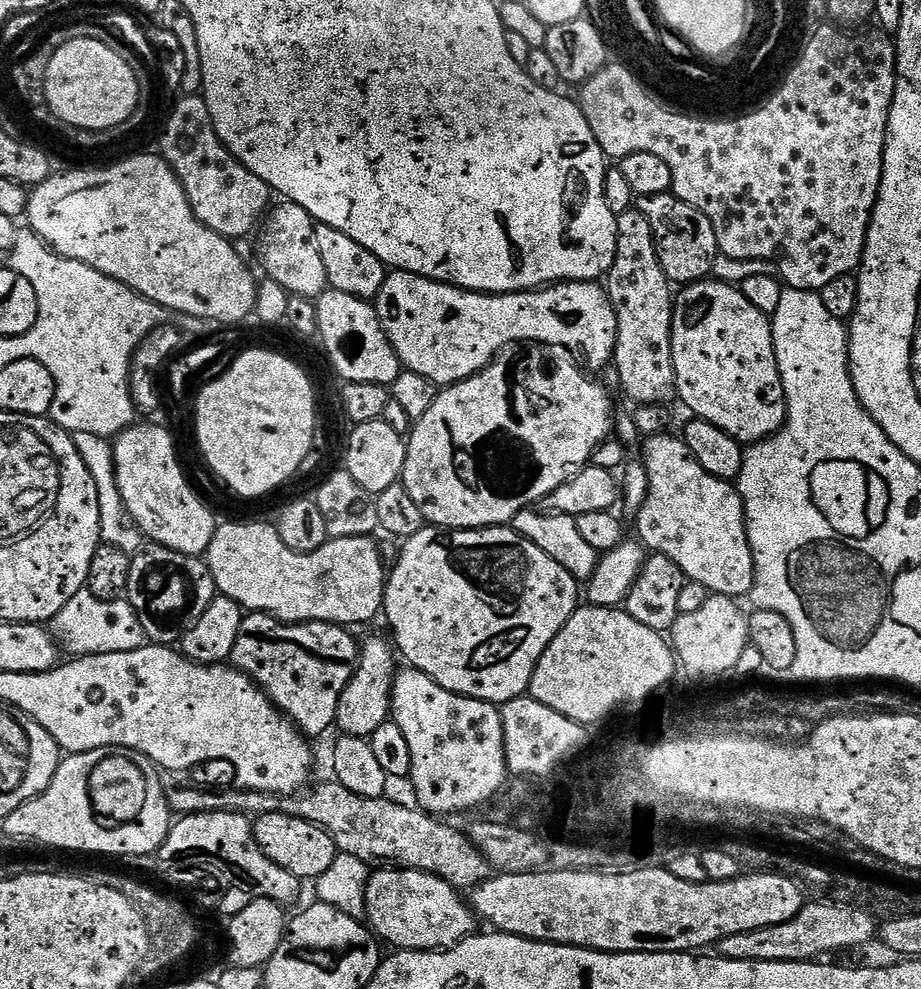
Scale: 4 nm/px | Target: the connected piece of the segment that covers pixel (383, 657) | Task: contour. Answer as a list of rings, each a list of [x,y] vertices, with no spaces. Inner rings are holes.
[[[372,636],[368,641],[363,641],[356,673],[350,678],[346,690],[342,690],[335,725],[345,736],[370,738],[374,730],[378,730],[378,726],[382,726],[382,722],[386,722],[391,717],[392,683],[396,681],[398,656],[393,645],[385,640],[380,636]]]

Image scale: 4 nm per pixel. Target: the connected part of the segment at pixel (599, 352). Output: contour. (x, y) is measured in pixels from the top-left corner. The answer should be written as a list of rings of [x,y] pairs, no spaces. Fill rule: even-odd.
[[[389,271],[374,307],[401,365],[438,386],[478,374],[513,344],[565,348],[585,369],[604,368],[616,355],[618,318],[607,291],[595,280],[570,280],[531,292],[466,292],[409,272]]]

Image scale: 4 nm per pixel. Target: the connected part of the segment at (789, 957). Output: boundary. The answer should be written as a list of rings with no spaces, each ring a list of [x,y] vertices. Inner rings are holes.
[[[815,902],[805,903],[802,910],[798,910],[798,914],[794,914],[794,918],[790,918],[790,922],[782,922],[774,926],[766,926],[762,930],[750,930],[746,934],[730,934],[730,938],[722,938],[714,946],[715,955],[722,957],[723,960],[737,960],[738,962],[816,962],[827,952],[844,952],[847,948],[860,948],[863,944],[868,944],[878,936],[878,922],[870,914],[866,914],[862,910],[854,910],[850,906],[838,906],[837,904],[817,904]]]

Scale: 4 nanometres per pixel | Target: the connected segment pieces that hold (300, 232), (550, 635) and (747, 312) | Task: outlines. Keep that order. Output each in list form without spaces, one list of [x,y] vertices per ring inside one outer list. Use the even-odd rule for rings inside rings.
[[[292,201],[277,203],[265,217],[258,232],[258,250],[262,252],[265,275],[282,286],[289,295],[319,299],[327,291],[326,266],[319,253],[316,222],[302,206]]]
[[[425,526],[418,534],[403,541],[401,548],[404,549],[401,550],[396,565],[393,568],[391,565],[386,576],[382,609],[383,619],[388,619],[388,624],[392,627],[393,637],[391,636],[391,639],[398,649],[399,655],[403,659],[405,656],[411,667],[416,668],[419,672],[425,672],[427,676],[434,678],[434,682],[438,682],[446,690],[456,692],[458,695],[485,700],[486,703],[497,706],[510,702],[516,696],[525,695],[542,654],[546,654],[546,650],[550,646],[550,642],[554,642],[558,630],[562,630],[562,626],[566,626],[566,622],[576,613],[577,607],[581,603],[582,588],[570,574],[570,570],[562,570],[562,566],[558,566],[558,562],[554,562],[554,558],[550,558],[550,554],[542,554],[542,550],[538,550],[538,546],[534,546],[534,542],[522,538],[511,526],[469,528],[467,530],[445,530],[435,526]]]
[[[705,278],[679,289],[672,310],[672,353],[676,375],[676,396],[692,411],[693,417],[726,430],[741,445],[751,446],[779,432],[788,419],[788,399],[778,370],[772,321],[746,302],[739,287]]]

